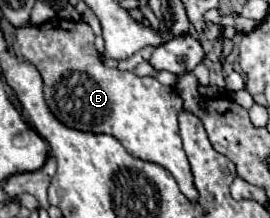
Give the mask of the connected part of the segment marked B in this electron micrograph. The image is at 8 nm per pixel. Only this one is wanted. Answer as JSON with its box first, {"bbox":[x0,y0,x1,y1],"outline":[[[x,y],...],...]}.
{"bbox":[17,19,197,201],"outline":[[[53,19],[43,25],[33,27],[19,27],[17,29],[17,53],[29,59],[43,77],[45,83],[45,99],[51,103],[51,109],[57,113],[57,119],[61,119],[65,125],[75,127],[79,131],[91,131],[91,133],[109,133],[119,139],[119,143],[133,155],[145,161],[153,161],[161,167],[165,167],[179,183],[183,195],[189,201],[197,201],[197,191],[193,187],[191,167],[185,157],[179,125],[177,125],[177,113],[183,109],[181,97],[175,93],[173,87],[161,85],[153,77],[137,77],[131,71],[119,71],[105,67],[95,49],[95,33],[87,23],[77,21],[65,21],[65,19]]]}

